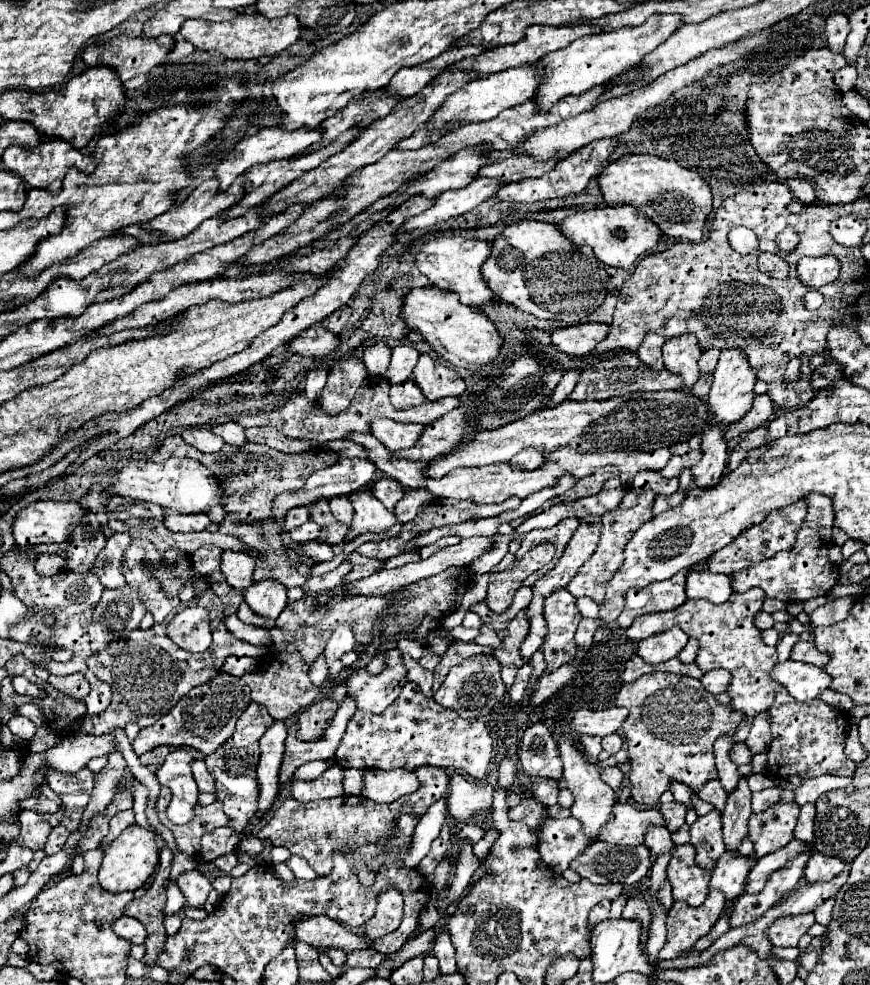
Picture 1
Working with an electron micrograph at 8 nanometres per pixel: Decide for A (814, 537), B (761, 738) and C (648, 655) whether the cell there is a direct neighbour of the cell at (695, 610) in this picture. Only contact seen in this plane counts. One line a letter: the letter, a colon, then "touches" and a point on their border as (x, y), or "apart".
A: touches (752, 587)
B: touches (761, 712)
C: touches (665, 631)

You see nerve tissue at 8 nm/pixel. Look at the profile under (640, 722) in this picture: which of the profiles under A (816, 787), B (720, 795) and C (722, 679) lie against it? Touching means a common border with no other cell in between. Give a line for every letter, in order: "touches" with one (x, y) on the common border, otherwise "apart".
A: apart
B: touches (706, 783)
C: touches (705, 688)

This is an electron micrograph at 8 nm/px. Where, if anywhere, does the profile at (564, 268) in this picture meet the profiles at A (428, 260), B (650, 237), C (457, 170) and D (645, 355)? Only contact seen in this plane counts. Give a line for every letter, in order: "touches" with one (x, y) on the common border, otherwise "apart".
A: touches (482, 273)
B: touches (581, 246)
C: apart
D: apart

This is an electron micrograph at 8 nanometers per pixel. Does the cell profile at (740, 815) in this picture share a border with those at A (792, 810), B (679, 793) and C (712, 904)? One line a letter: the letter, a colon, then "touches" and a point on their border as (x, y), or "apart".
A: touches (747, 823)
B: apart
C: apart

